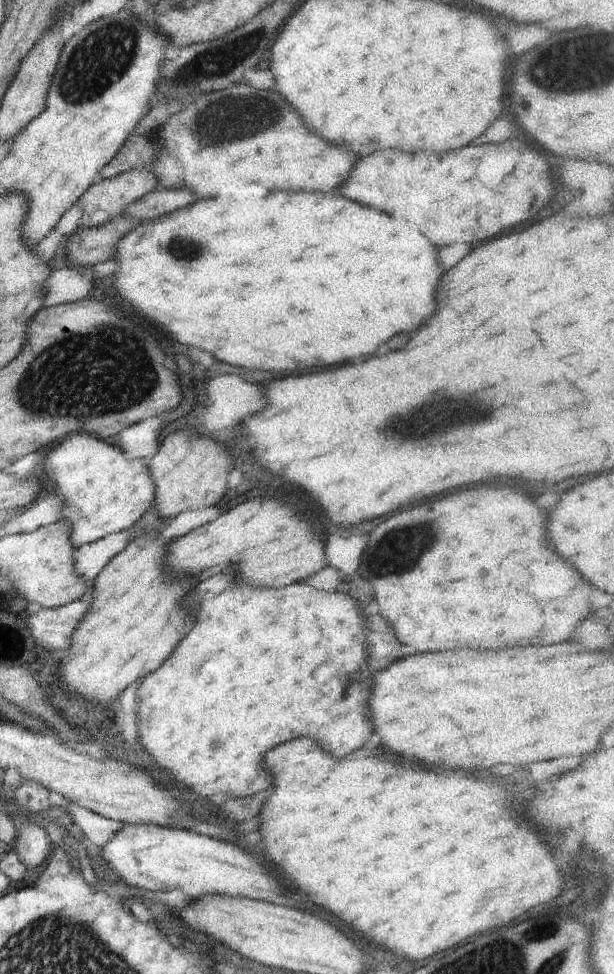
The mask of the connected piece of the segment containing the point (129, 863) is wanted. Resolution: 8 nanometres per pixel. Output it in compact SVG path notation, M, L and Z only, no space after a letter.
M128 824L104 844L102 858L126 886L145 892L179 890L197 898L216 893L260 901L266 898L266 902L284 904L284 888L280 886L280 880L253 856L251 848L242 845L239 840L214 840L193 831L168 826Z

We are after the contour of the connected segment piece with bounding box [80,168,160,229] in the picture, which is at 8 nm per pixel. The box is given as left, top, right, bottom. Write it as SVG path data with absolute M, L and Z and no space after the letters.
M150 168L131 170L112 179L98 179L80 199L82 210L84 210L84 216L80 220L80 228L96 228L110 222L112 218L122 215L126 206L130 206L136 200L140 200L159 187L158 178L154 176Z

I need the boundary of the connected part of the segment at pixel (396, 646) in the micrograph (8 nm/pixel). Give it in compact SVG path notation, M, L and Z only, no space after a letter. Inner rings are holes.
M374 614L369 618L378 622L378 626L374 626L374 622L366 624L368 626L368 634L366 634L366 656L368 658L366 658L366 662L372 670L386 668L388 664L392 664L396 660L408 659L419 654L414 652L412 648L402 646L400 642L396 642L393 630L382 620L380 614ZM376 630L380 630L380 632L376 632Z

